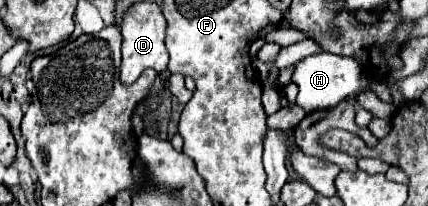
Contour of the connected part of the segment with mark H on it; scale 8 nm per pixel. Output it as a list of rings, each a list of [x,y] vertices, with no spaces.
[[[313,54],[301,60],[291,76],[291,82],[297,84],[297,104],[305,112],[315,112],[315,110],[329,110],[337,106],[339,102],[347,100],[351,94],[355,94],[361,88],[367,88],[371,84],[371,78],[365,76],[361,64],[357,64],[353,58],[347,56],[337,56],[337,54]]]

